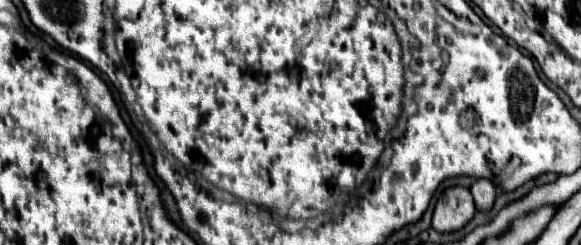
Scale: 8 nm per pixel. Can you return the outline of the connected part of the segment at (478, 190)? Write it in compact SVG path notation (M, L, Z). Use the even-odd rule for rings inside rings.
M477 180L471 186L471 194L473 194L473 200L475 200L477 210L479 212L489 212L493 208L497 190L495 190L495 186L493 186L491 180Z

